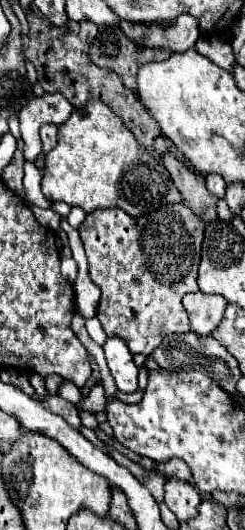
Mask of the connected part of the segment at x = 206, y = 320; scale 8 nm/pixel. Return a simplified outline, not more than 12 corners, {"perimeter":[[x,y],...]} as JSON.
{"perimeter":[[203,291],[185,295],[191,329],[211,335],[227,301]]}

